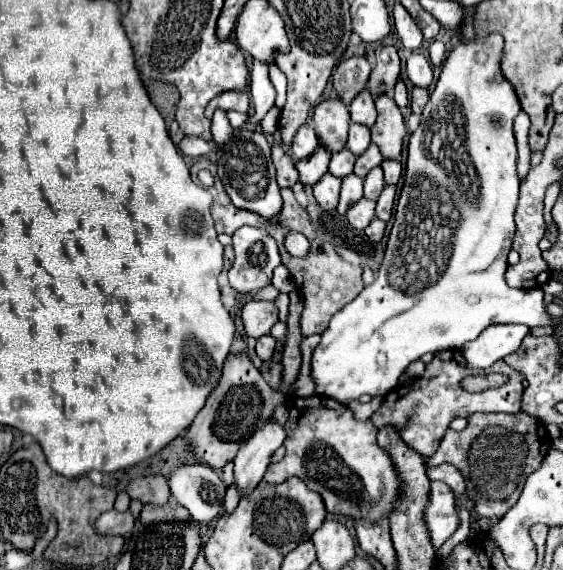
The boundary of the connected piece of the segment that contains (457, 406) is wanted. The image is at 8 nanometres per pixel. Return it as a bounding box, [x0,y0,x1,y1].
[370,350,524,458]

